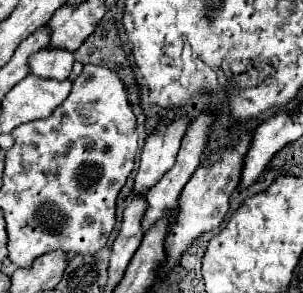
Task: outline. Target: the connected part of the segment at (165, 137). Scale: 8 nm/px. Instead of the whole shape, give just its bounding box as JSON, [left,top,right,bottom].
[133,118,187,196]

